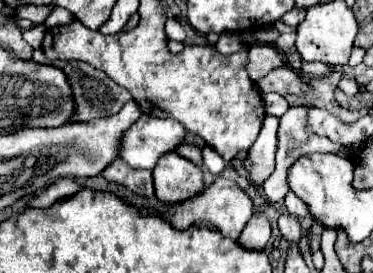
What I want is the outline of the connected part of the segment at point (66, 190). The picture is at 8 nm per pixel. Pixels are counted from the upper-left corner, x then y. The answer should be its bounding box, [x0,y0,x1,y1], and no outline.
[31,178,83,208]

